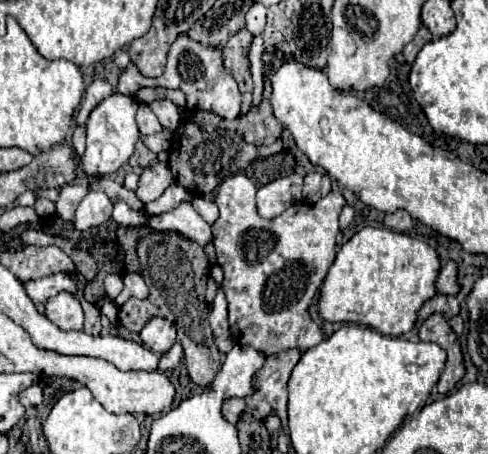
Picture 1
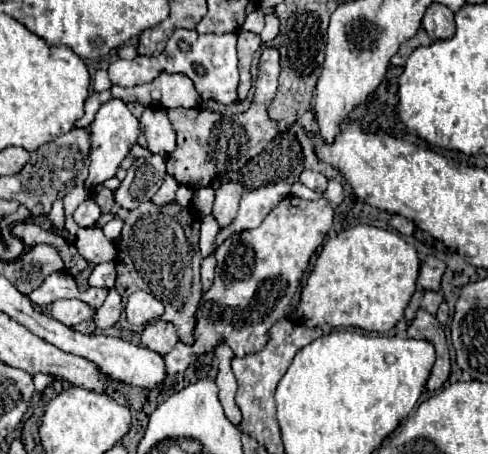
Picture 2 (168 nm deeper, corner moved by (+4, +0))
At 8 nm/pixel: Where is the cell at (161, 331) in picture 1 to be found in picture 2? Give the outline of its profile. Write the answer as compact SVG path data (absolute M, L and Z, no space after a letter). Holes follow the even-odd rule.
M154 320L150 324L146 324L146 328L142 330L142 346L150 348L158 354L166 354L174 348L174 344L178 342L178 334L174 324L164 322L164 320Z

